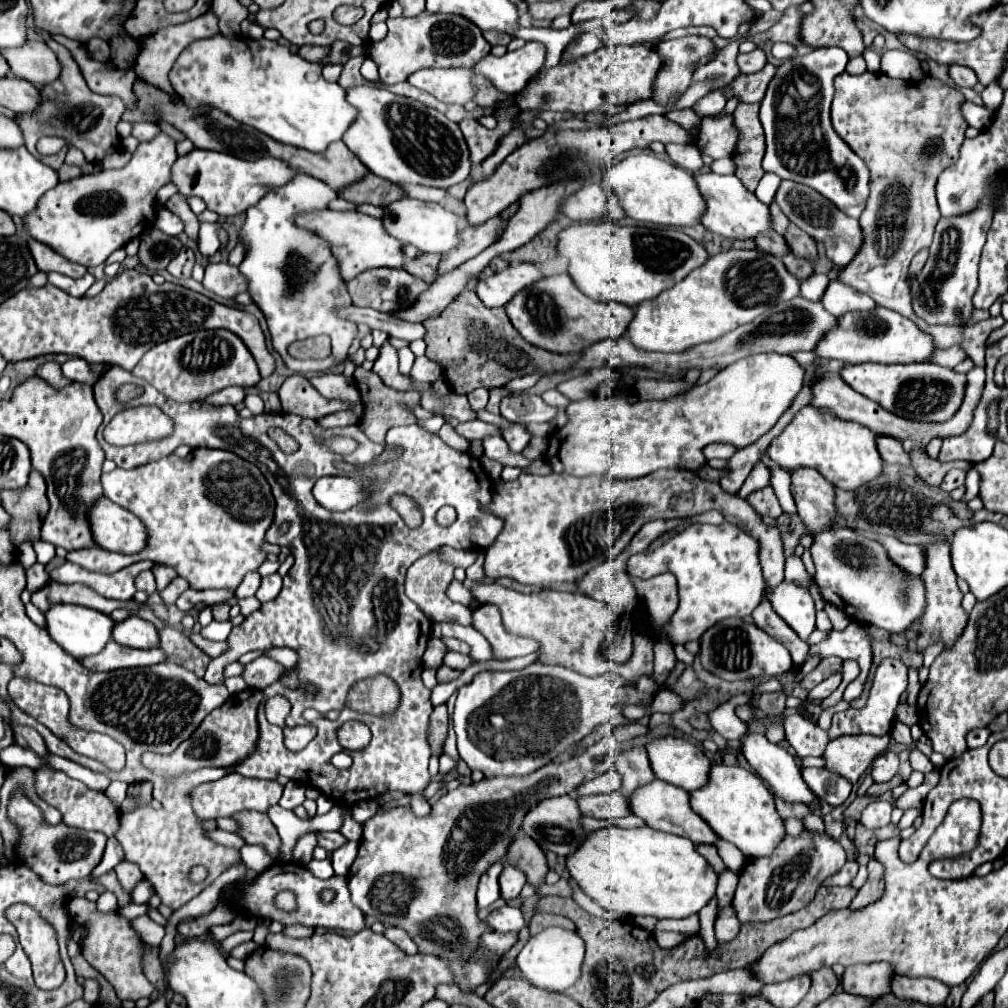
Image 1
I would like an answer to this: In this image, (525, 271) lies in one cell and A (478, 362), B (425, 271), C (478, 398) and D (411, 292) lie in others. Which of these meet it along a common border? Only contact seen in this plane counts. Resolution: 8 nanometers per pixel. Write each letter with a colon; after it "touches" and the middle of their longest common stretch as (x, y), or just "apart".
A: touches (483, 302)
B: apart
C: apart
D: apart

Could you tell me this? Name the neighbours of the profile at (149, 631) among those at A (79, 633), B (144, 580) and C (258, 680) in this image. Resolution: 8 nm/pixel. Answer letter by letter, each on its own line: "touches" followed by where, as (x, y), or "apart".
A: touches (111, 630)
B: apart
C: apart

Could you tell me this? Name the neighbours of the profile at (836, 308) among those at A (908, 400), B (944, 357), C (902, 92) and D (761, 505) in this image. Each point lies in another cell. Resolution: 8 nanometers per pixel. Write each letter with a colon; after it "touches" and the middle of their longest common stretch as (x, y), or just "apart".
A: apart
B: apart
C: touches (858, 290)
D: apart

